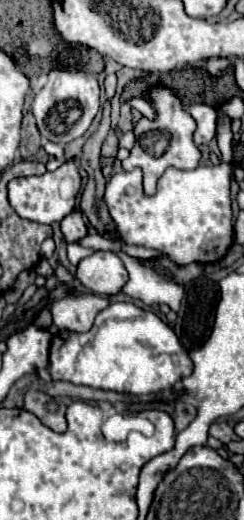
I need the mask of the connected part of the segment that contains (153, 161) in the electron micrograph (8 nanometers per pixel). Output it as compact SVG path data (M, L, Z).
M163 83L151 85L145 95L143 95L151 107L155 109L155 119L147 119L145 115L133 125L133 135L135 135L135 145L131 149L131 155L123 161L123 169L129 171L133 167L143 169L143 189L147 195L155 193L155 183L163 175L167 167L177 167L177 169L195 169L199 165L201 153L197 145L193 143L193 133L195 133L195 119L183 109L181 99Z

